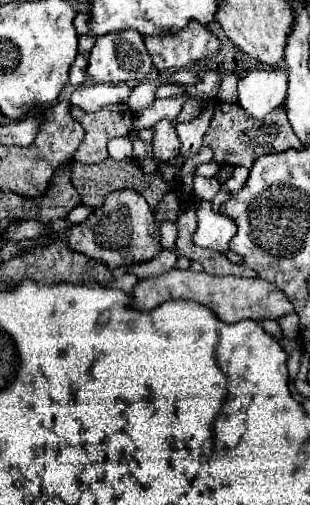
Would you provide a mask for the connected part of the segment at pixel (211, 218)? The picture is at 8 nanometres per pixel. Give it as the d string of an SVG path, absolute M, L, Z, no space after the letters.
M199 202L195 210L199 216L199 226L197 226L197 232L193 236L193 242L201 248L209 248L209 250L215 250L219 254L227 254L229 240L237 232L235 222L223 214L213 212L209 202Z

